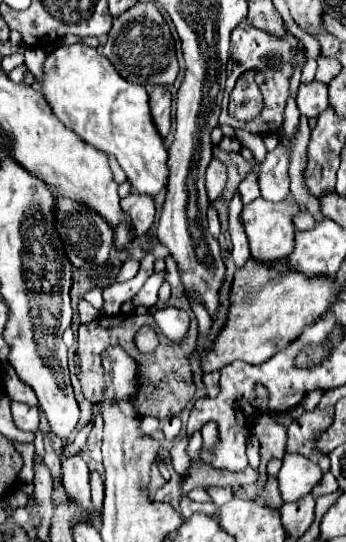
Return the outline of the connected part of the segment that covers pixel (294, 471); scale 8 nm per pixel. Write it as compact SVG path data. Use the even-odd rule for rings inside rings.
M285 454L283 466L279 470L279 488L283 500L295 502L297 498L309 494L322 476L319 466L301 454Z

